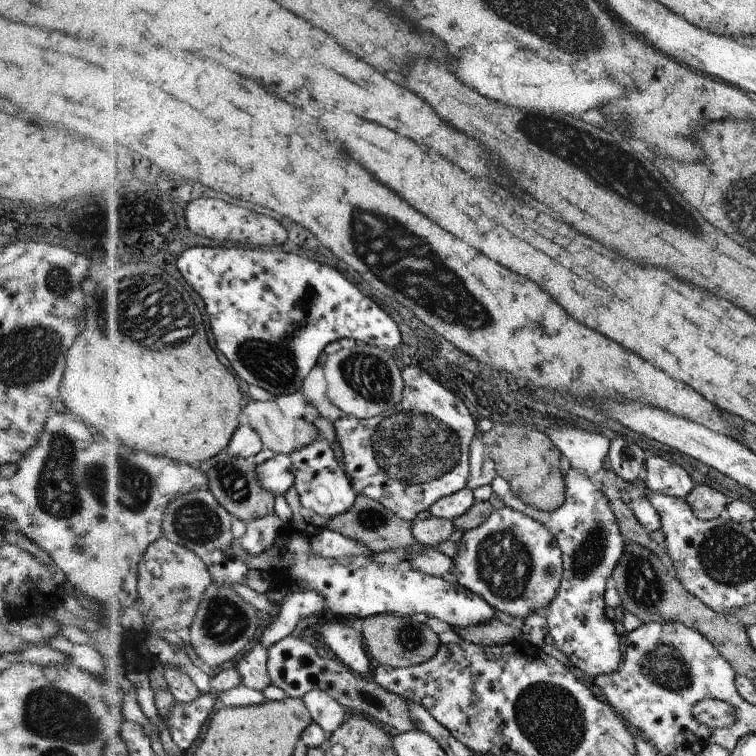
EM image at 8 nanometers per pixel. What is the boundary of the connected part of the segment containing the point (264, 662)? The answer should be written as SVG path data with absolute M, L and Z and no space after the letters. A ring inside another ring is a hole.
M260 642L235 667L242 674L243 684L250 688L264 692L273 684L270 676L270 649Z

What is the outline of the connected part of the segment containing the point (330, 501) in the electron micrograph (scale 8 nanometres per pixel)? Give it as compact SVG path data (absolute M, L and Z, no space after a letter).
M320 433L320 438L294 454L284 454L292 456L296 462L298 476L296 478L296 488L305 508L311 508L322 516L330 516L333 519L336 516L350 512L356 504L356 489L354 488L351 476L347 469L342 468L342 464L336 458L336 452L332 450L330 442Z

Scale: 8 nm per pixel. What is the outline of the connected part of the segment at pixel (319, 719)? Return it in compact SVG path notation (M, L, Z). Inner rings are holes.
M313 690L305 696L308 708L316 723L334 734L346 722L346 707L331 693L325 690Z

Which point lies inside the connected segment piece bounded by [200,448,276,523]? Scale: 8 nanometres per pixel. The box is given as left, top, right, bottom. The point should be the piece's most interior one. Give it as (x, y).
(235, 481)

